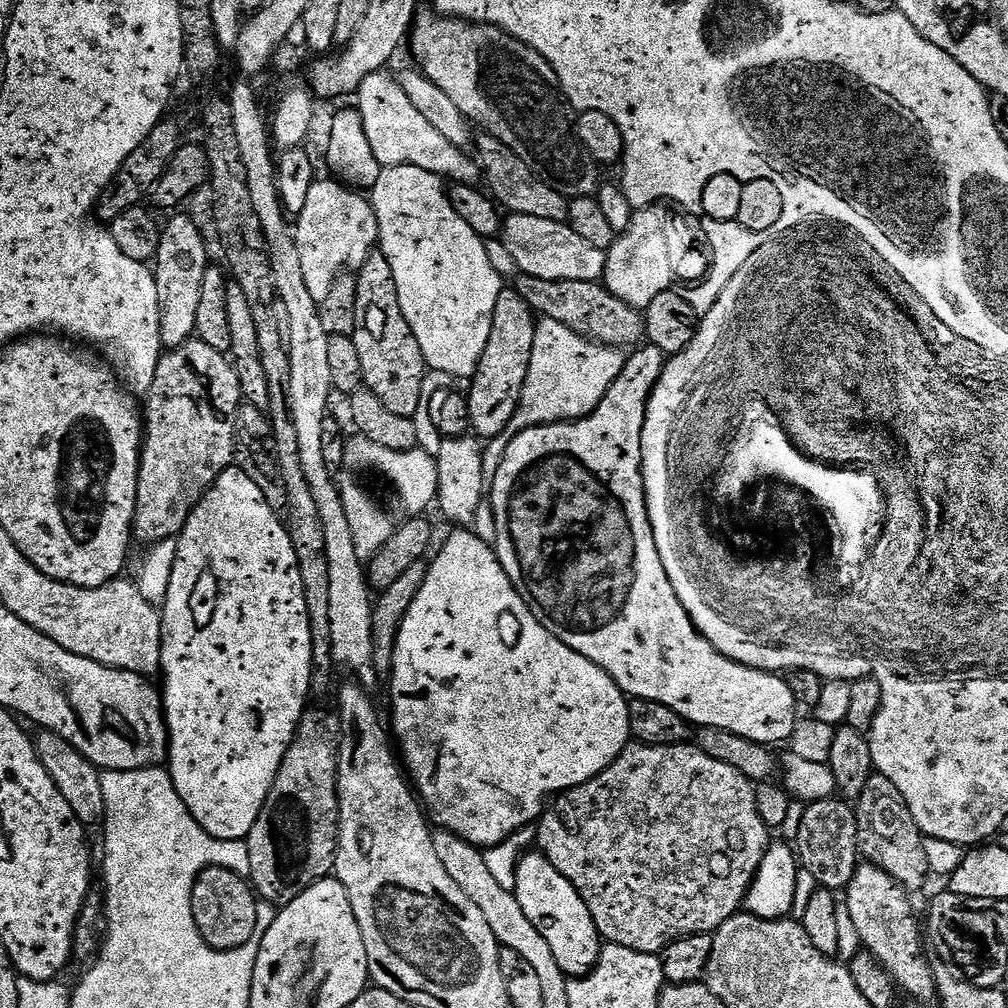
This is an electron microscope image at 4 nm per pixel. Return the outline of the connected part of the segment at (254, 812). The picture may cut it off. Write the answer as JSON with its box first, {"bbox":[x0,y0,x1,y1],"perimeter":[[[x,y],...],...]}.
{"bbox":[160,466,311,842],"perimeter":[[[239,466],[226,469],[209,488],[208,493],[198,502],[190,514],[186,526],[176,540],[176,561],[174,574],[170,574],[170,590],[162,605],[162,658],[160,672],[164,676],[162,699],[164,702],[164,721],[168,724],[168,763],[166,771],[172,777],[172,785],[182,798],[186,810],[217,842],[247,841],[258,814],[262,814],[266,798],[274,786],[274,778],[282,766],[282,758],[292,745],[296,726],[309,707],[311,693],[311,636],[310,617],[307,614],[306,597],[303,593],[302,579],[298,570],[298,558],[290,542],[290,534],[285,521],[262,498],[262,490],[254,483],[254,478],[246,475]]]}

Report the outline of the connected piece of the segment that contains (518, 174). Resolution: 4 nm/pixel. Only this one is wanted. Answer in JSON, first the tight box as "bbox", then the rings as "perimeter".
{"bbox":[474,134,569,222],"perimeter":[[[487,134],[477,135],[474,144],[477,149],[480,147],[478,163],[483,179],[488,179],[487,191],[501,209],[509,213],[530,214],[530,218],[550,218],[550,222],[567,221],[569,197],[558,194],[558,190],[542,182],[542,178],[538,178],[538,174],[534,174],[534,170],[530,170],[514,150],[510,150],[510,146]]]}

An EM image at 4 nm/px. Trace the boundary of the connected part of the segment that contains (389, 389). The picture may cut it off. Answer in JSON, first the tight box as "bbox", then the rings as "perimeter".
{"bbox":[351,251,426,417],"perimeter":[[[380,251],[373,252],[359,269],[356,281],[358,318],[351,338],[354,346],[358,346],[358,358],[362,358],[364,388],[372,392],[374,398],[379,398],[393,414],[415,417],[422,402],[426,365],[422,346],[418,346],[418,338],[414,338],[414,330],[410,330],[410,322],[406,322],[406,314],[402,314],[390,262],[386,262]]]}

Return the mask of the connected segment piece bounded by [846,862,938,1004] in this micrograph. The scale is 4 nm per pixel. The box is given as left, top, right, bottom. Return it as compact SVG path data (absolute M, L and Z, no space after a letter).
M864 862L848 883L846 895L846 907L850 910L854 930L858 930L863 951L871 953L903 995L905 992L924 1004L931 1000L933 1003L938 996L936 970L933 961L928 961L928 956L924 953L924 940L920 937L920 924L916 921L916 912L908 897L911 896L909 889L890 878L890 874L886 874L886 870L877 864Z

